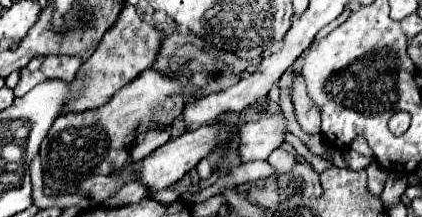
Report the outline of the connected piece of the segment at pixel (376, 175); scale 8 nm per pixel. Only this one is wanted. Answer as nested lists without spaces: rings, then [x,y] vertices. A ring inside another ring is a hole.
[[[372,161],[368,167],[366,167],[366,173],[368,173],[368,191],[372,195],[382,195],[382,189],[384,189],[384,181],[386,181],[386,171],[382,167],[378,167],[376,161]]]

